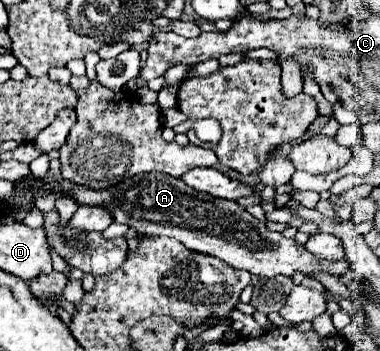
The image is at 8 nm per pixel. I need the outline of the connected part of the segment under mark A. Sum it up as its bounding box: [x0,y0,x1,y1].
[46,161,350,277]

